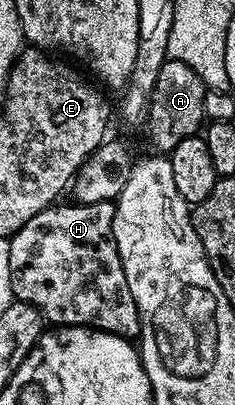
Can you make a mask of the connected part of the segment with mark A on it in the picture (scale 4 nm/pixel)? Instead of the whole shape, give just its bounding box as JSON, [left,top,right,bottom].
[144,59,208,154]

